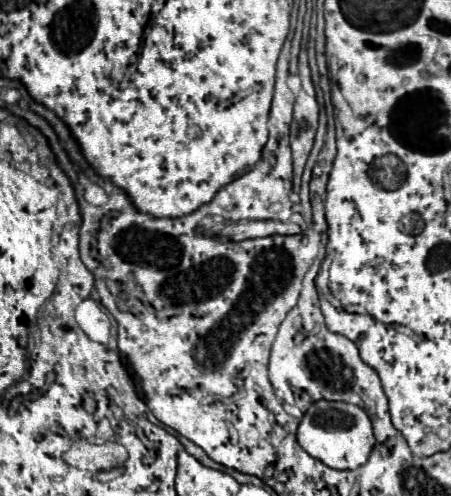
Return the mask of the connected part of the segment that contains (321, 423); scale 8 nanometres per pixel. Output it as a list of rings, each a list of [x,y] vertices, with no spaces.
[[[326,399],[312,403],[312,407],[304,413],[296,437],[306,453],[320,459],[332,469],[356,469],[364,465],[374,447],[372,423],[366,411],[350,403],[338,403]]]

